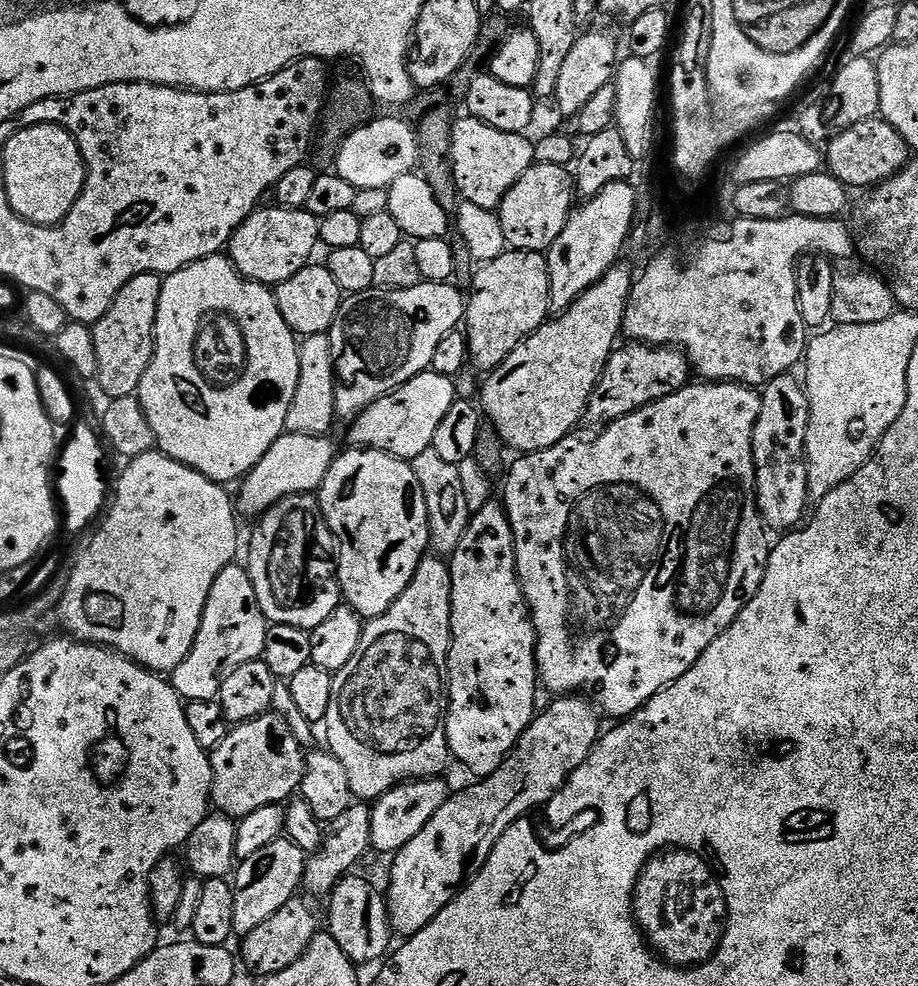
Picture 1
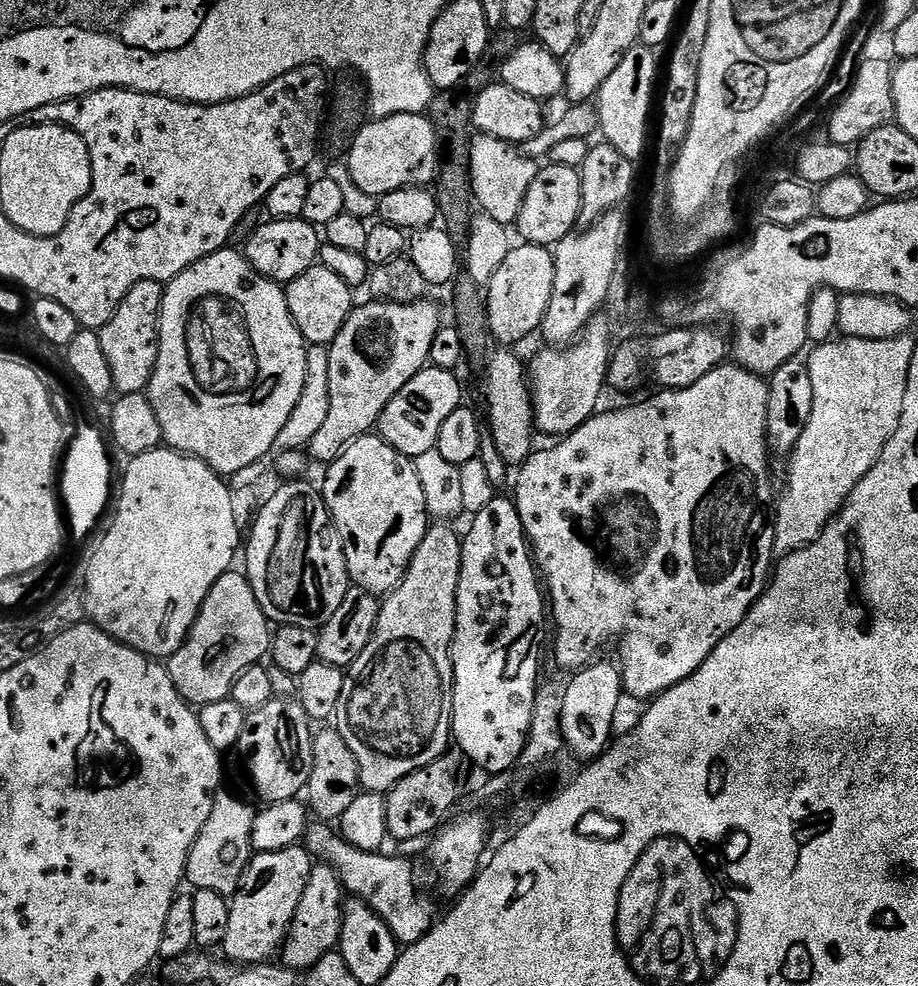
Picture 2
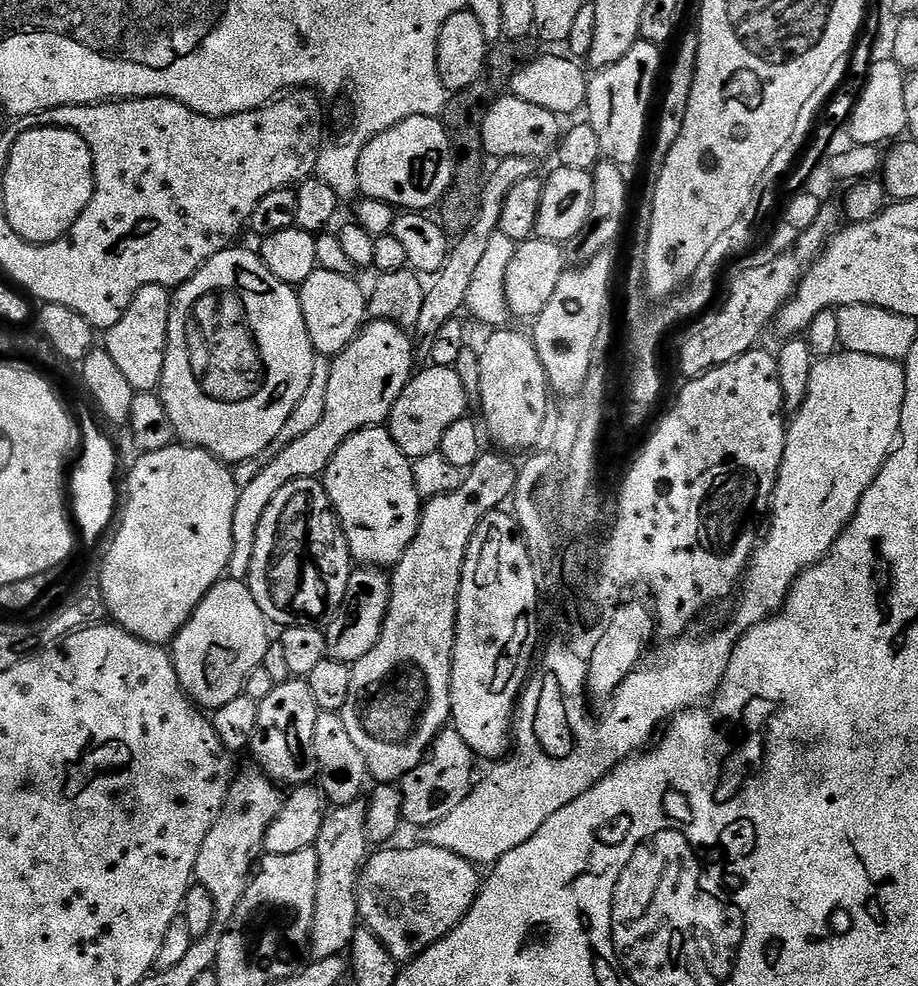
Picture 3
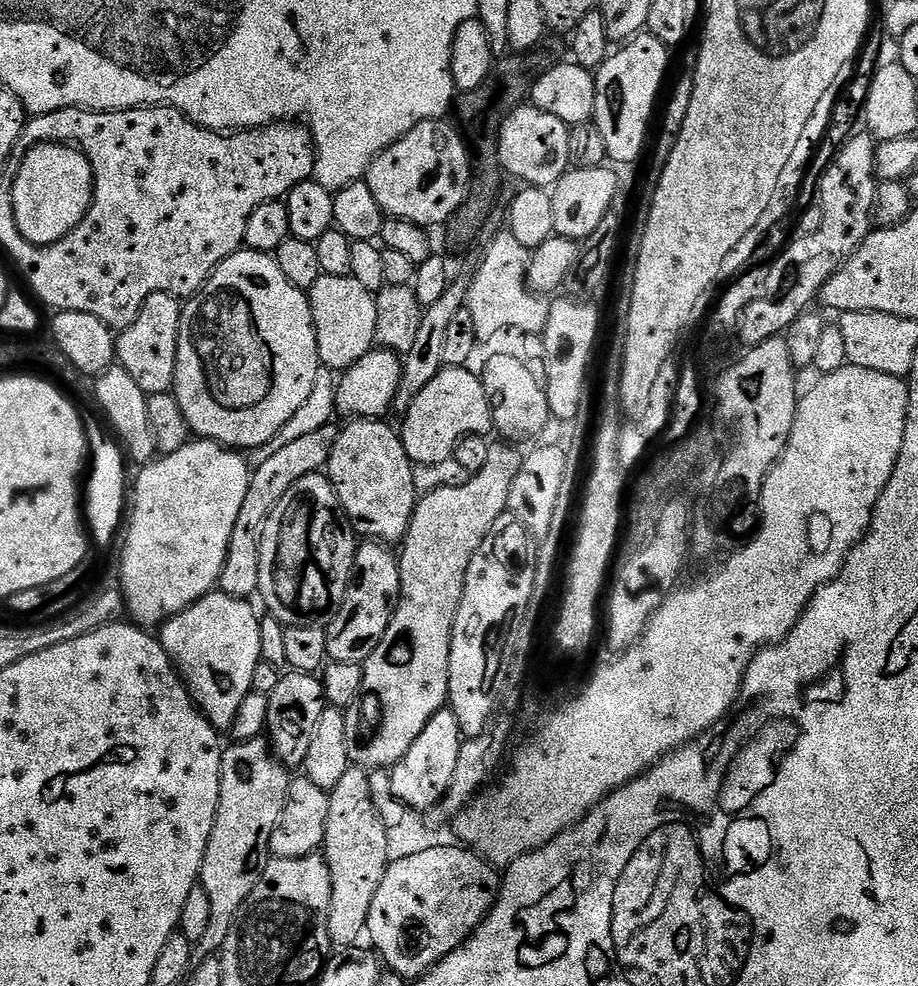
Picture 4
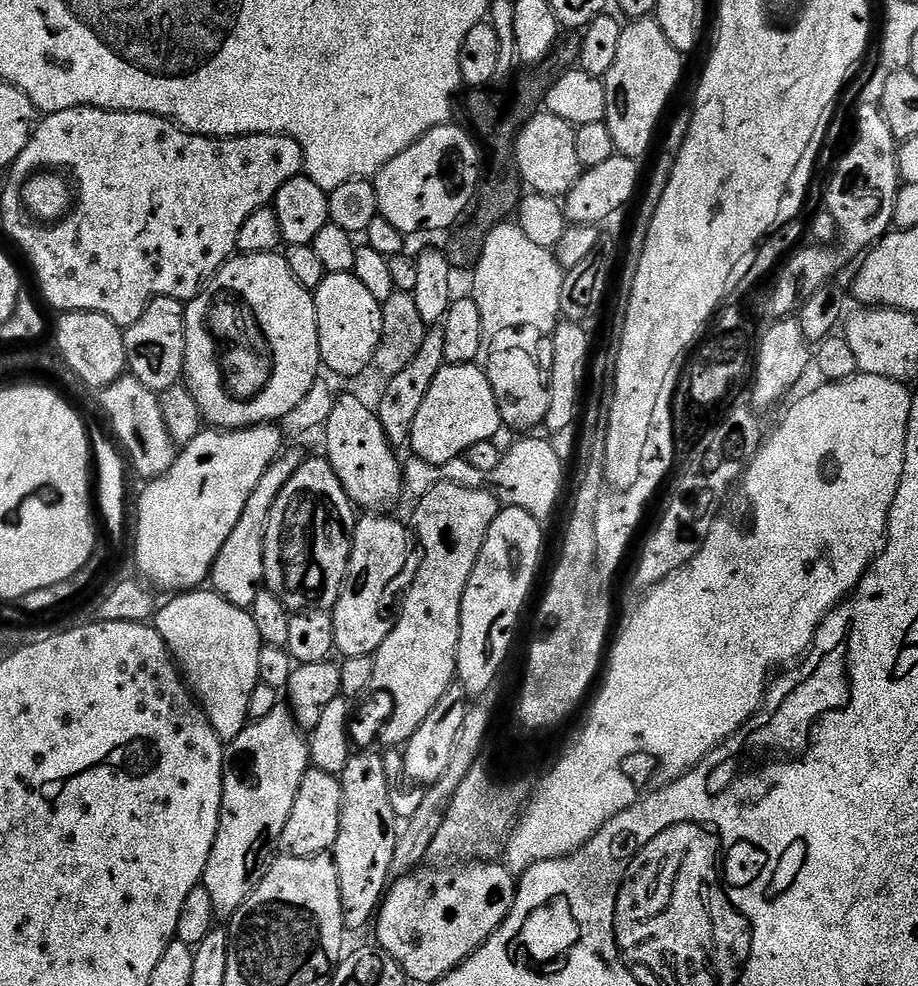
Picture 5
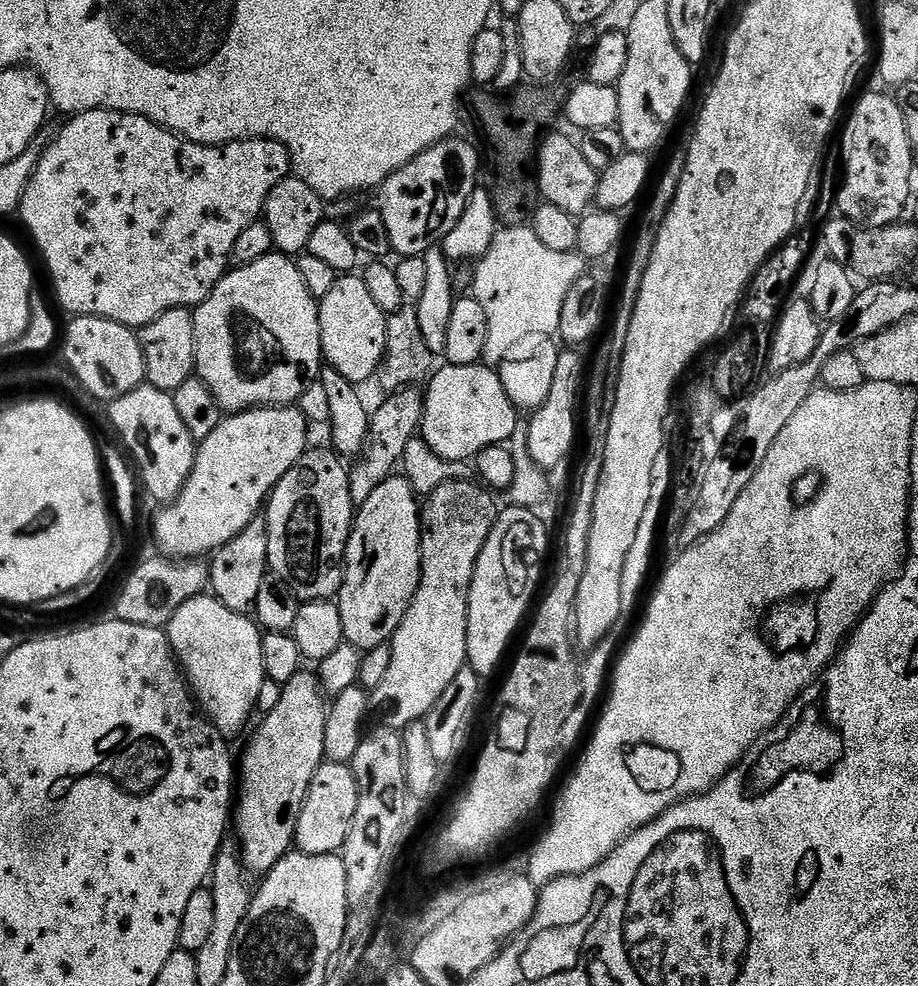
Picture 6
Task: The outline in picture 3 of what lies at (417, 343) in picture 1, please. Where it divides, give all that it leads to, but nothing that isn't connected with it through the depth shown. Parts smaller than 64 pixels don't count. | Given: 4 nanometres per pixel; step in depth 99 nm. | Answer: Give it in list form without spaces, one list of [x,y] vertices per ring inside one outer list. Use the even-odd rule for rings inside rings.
[[[372,320],[365,323],[360,333],[332,360],[330,382],[326,386],[326,414],[314,430],[294,438],[286,447],[279,449],[269,464],[246,487],[236,493],[232,549],[227,575],[233,580],[247,581],[250,562],[254,562],[254,538],[266,506],[278,494],[282,486],[291,480],[310,480],[323,477],[328,464],[334,458],[338,446],[346,442],[358,430],[383,425],[392,413],[394,402],[414,375],[414,340],[400,325],[389,320]]]

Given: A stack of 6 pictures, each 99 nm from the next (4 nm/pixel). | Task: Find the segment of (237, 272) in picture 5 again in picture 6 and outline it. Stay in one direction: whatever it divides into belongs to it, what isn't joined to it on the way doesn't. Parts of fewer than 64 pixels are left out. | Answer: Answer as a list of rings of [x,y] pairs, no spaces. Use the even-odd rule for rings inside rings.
[[[273,254],[258,258],[258,262],[233,267],[225,272],[209,296],[196,305],[192,317],[195,375],[206,382],[210,394],[214,394],[225,413],[295,405],[306,386],[319,381],[324,354],[320,341],[320,306],[310,290],[306,290],[306,282],[293,257]]]

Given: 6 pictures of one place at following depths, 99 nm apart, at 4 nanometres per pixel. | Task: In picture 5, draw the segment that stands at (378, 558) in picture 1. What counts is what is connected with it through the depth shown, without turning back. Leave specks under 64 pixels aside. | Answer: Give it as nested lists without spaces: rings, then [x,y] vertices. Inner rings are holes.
[[[337,395],[334,410],[330,410],[330,418],[322,435],[324,435],[324,448],[328,451],[325,452],[326,459],[330,462],[334,474],[338,474],[346,494],[357,509],[388,510],[388,507],[402,496],[404,492],[402,460],[396,457],[397,449],[388,443],[386,434],[382,430],[382,422],[376,416],[375,407],[367,408],[356,396]]]

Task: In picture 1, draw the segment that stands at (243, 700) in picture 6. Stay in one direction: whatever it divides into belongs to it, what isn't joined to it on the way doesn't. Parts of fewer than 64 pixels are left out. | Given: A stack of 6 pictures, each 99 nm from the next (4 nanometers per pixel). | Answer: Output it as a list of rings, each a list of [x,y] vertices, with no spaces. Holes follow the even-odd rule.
[[[233,562],[229,564],[210,590],[210,598],[204,607],[202,622],[198,626],[198,638],[186,658],[170,673],[172,689],[181,700],[216,700],[224,677],[251,660],[259,660],[264,655],[266,634],[270,621],[264,616],[262,606],[258,606],[258,594],[254,594],[254,582],[248,576],[247,567]]]

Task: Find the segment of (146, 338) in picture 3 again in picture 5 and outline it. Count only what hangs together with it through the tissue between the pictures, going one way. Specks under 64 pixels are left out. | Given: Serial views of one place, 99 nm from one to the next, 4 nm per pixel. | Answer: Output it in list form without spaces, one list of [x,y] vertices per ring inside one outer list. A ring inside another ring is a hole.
[[[160,296],[146,306],[142,318],[129,328],[123,329],[127,371],[142,386],[157,394],[165,392],[170,386],[181,383],[186,362],[186,318],[185,301],[175,300],[169,296]]]

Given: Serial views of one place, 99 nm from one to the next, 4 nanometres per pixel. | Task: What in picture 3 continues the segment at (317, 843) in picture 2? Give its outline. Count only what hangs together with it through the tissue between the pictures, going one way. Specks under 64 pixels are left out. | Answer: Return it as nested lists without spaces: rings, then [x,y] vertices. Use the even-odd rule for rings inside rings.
[[[413,844],[413,848],[388,846],[373,851],[360,870],[360,881],[356,887],[356,901],[363,927],[377,936],[397,962],[418,958],[427,948],[434,946],[434,942],[450,934],[450,930],[458,926],[460,919],[476,901],[482,883],[482,876],[476,873],[477,865],[471,864],[466,858],[429,844]]]

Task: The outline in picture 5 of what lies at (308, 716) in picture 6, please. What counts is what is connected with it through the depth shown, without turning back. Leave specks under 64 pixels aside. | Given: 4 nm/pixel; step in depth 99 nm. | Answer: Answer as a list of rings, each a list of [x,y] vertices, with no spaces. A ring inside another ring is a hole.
[[[287,703],[276,705],[266,718],[253,720],[238,738],[227,741],[224,749],[224,777],[222,778],[222,806],[218,834],[214,838],[214,846],[210,850],[210,858],[206,862],[206,870],[202,887],[210,893],[214,902],[214,914],[217,921],[231,921],[232,915],[250,898],[250,894],[262,882],[278,852],[282,826],[286,826],[286,818],[290,818],[290,810],[294,810],[294,798],[298,798],[298,786],[302,786],[302,778],[310,767],[308,741],[300,725],[296,723],[292,710]]]

